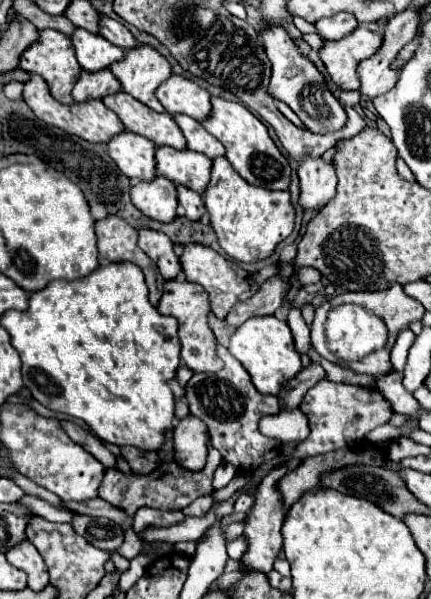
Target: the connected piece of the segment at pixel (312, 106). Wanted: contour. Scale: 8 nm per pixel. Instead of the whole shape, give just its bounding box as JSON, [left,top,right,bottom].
[260,25,348,135]

